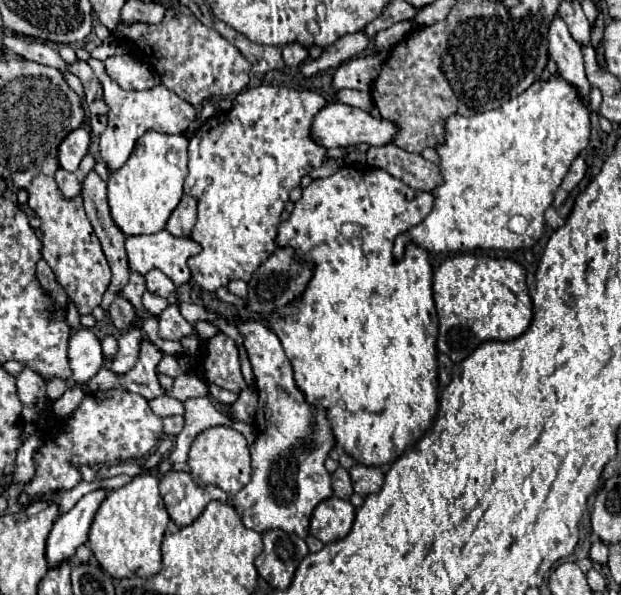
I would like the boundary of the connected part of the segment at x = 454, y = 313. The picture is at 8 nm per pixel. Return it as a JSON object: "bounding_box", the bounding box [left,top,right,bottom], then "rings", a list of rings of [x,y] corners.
{"bounding_box":[433,253,533,363],"rings":[[[467,253],[445,259],[433,277],[439,315],[437,349],[453,363],[467,359],[485,341],[511,341],[525,333],[533,317],[525,269],[511,259],[483,259]]]}

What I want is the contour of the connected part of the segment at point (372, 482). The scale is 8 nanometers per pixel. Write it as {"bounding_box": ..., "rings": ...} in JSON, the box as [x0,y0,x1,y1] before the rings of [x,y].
{"bounding_box":[349,465,383,497],"rings":[[[355,465],[349,475],[353,481],[355,493],[359,493],[361,497],[367,497],[371,493],[379,493],[379,489],[383,485],[383,473],[377,467]]]}

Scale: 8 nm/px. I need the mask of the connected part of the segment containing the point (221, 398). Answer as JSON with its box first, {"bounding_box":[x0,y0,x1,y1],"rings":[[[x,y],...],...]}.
{"bounding_box":[209,385,237,405],"rings":[[[209,385],[209,393],[223,405],[231,405],[235,399],[237,399],[237,393],[227,393],[223,389],[217,389],[215,385]]]}

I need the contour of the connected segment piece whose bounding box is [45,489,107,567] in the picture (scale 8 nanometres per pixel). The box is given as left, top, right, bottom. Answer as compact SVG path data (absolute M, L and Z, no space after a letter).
M103 489L91 491L71 511L57 517L47 537L47 549L45 549L49 567L57 567L65 561L71 561L75 557L75 549L87 543L91 521L105 495L107 493Z

